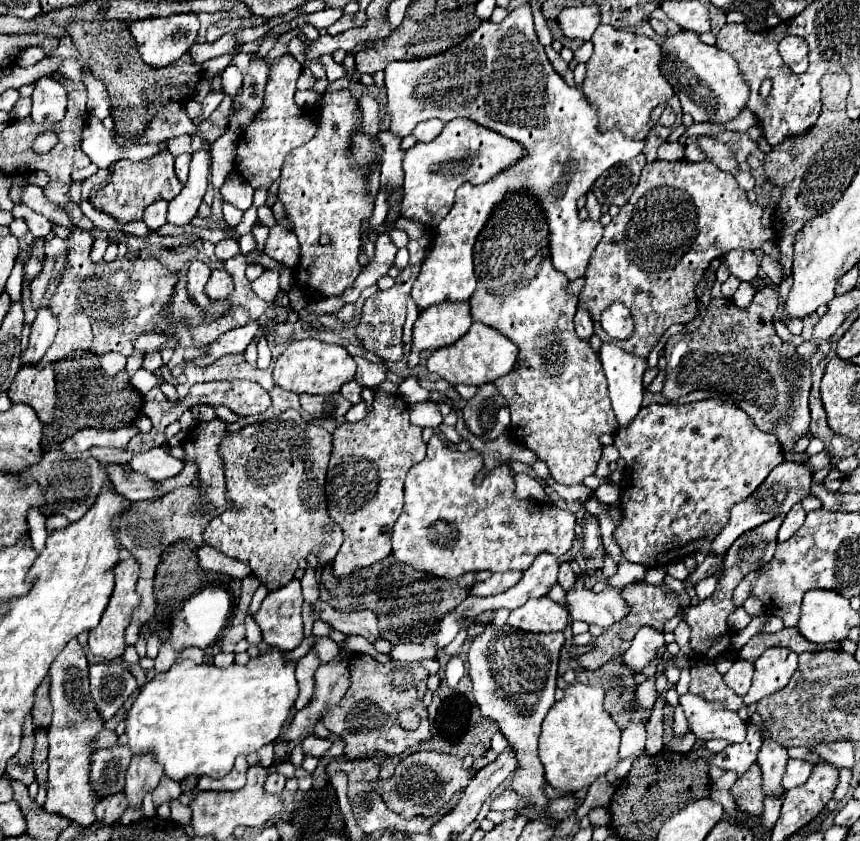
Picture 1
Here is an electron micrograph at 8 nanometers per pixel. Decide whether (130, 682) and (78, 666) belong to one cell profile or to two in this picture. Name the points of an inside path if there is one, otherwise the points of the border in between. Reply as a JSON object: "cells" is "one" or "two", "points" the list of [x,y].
{"cells":"two","points":[[89,665],[89,684],[91,694],[93,700],[95,701],[96,709],[98,710],[98,713],[101,715],[101,720],[104,720],[105,722]]}

